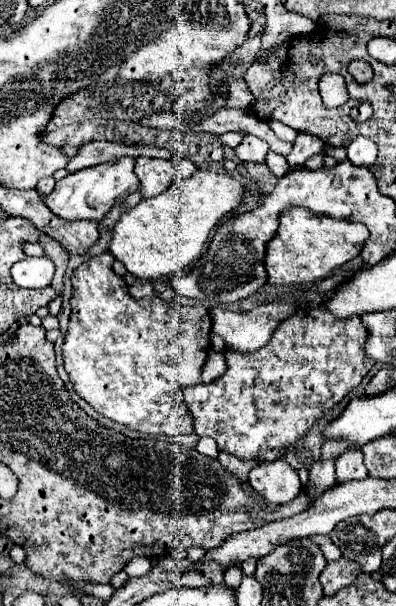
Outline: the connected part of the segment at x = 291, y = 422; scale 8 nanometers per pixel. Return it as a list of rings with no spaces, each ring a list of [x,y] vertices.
[[[302,308],[286,318],[274,332],[268,346],[252,354],[226,352],[228,370],[210,384],[198,384],[184,390],[186,406],[194,418],[194,432],[216,440],[218,450],[244,460],[278,460],[284,450],[304,436],[322,412],[336,406],[346,394],[356,390],[362,378],[374,366],[364,352],[366,330],[358,316],[336,320],[324,308]]]

